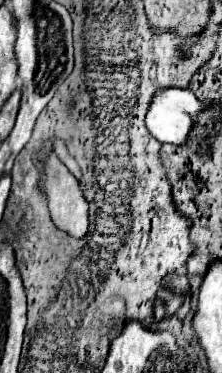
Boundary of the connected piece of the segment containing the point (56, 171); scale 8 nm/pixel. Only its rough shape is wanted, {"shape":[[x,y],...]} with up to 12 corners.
{"shape":[[46,157],[42,189],[52,221],[74,237],[88,229],[76,177]]}

